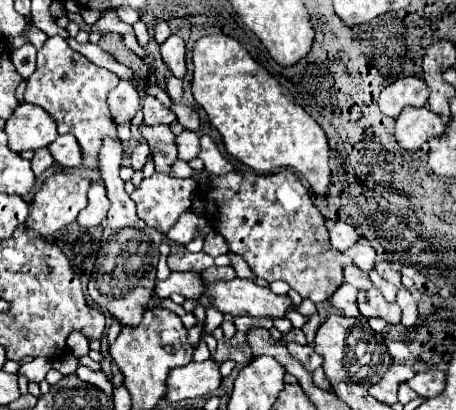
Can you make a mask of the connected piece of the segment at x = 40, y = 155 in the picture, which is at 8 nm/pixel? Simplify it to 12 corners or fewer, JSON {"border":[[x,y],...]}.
{"border":[[47,147],[35,151],[33,173],[39,177],[51,167],[53,157]]}

